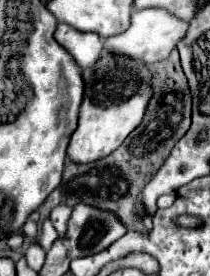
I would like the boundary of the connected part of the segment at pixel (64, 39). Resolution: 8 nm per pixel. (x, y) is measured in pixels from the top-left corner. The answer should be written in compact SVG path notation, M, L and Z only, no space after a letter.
M59 24L55 30L55 40L75 58L75 62L85 68L93 66L103 54L103 42L93 32L79 32L69 24Z

